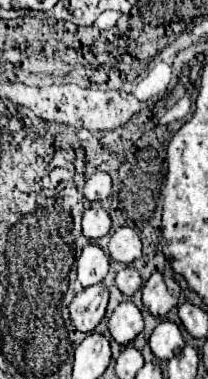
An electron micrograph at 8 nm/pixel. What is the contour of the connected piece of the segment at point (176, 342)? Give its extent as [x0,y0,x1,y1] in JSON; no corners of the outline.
[149,320,185,360]

